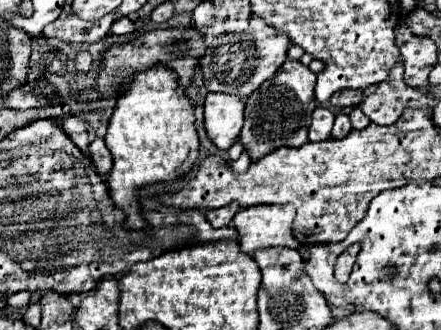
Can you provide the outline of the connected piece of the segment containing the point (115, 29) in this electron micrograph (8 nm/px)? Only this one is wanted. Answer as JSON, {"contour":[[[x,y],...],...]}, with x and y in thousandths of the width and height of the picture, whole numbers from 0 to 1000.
{"contour":[[[288,48],[279,55],[265,55],[252,79],[252,103],[265,103],[265,109],[279,109],[279,103],[297,103],[306,91],[306,67],[293,61]]]}

